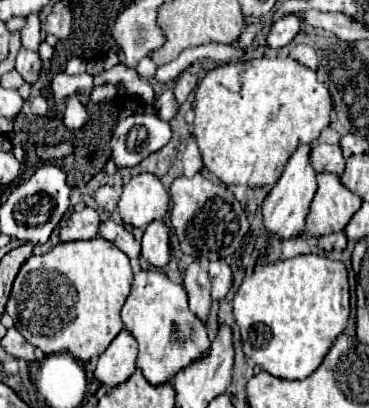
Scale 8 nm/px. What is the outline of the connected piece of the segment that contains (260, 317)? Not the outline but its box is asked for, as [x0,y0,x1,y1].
[233,256,349,380]

